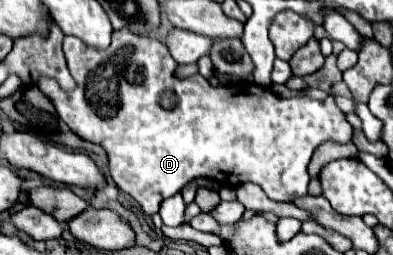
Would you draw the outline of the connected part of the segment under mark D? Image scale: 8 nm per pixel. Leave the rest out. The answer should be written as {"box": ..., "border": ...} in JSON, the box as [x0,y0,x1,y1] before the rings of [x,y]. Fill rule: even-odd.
{"box":[38,29,352,215],"border":[[[120,29],[120,31],[114,31],[112,33],[112,43],[106,51],[96,51],[96,49],[90,49],[86,47],[78,37],[64,37],[64,55],[66,55],[66,61],[68,61],[68,69],[76,81],[76,89],[68,95],[64,91],[60,91],[58,83],[52,81],[52,79],[40,79],[38,85],[40,85],[40,91],[44,95],[50,97],[50,101],[54,103],[58,115],[62,117],[62,121],[76,133],[80,135],[82,139],[90,141],[90,143],[98,143],[106,149],[108,153],[108,165],[110,165],[110,175],[114,179],[114,183],[124,191],[128,193],[132,199],[136,199],[140,205],[142,205],[142,211],[146,215],[152,215],[158,211],[160,203],[166,199],[166,197],[172,197],[174,193],[178,193],[190,179],[194,177],[212,177],[216,179],[218,183],[222,185],[228,185],[228,187],[234,187],[234,185],[242,185],[242,183],[256,183],[264,189],[264,193],[274,199],[274,201],[290,201],[292,195],[308,195],[308,161],[314,153],[314,149],[324,143],[324,141],[334,141],[334,143],[348,143],[352,139],[352,125],[348,123],[346,115],[340,111],[340,107],[336,105],[336,99],[334,95],[328,95],[324,101],[314,101],[314,99],[302,99],[302,97],[290,97],[290,99],[284,99],[280,95],[274,95],[270,89],[266,87],[260,87],[256,83],[248,83],[248,81],[238,81],[238,83],[232,83],[232,85],[222,85],[222,87],[212,87],[202,75],[192,75],[192,77],[186,77],[186,79],[176,79],[172,77],[172,71],[176,67],[174,59],[170,57],[168,53],[168,47],[164,43],[160,43],[158,39],[150,39],[148,35],[136,35],[128,29]]]}

